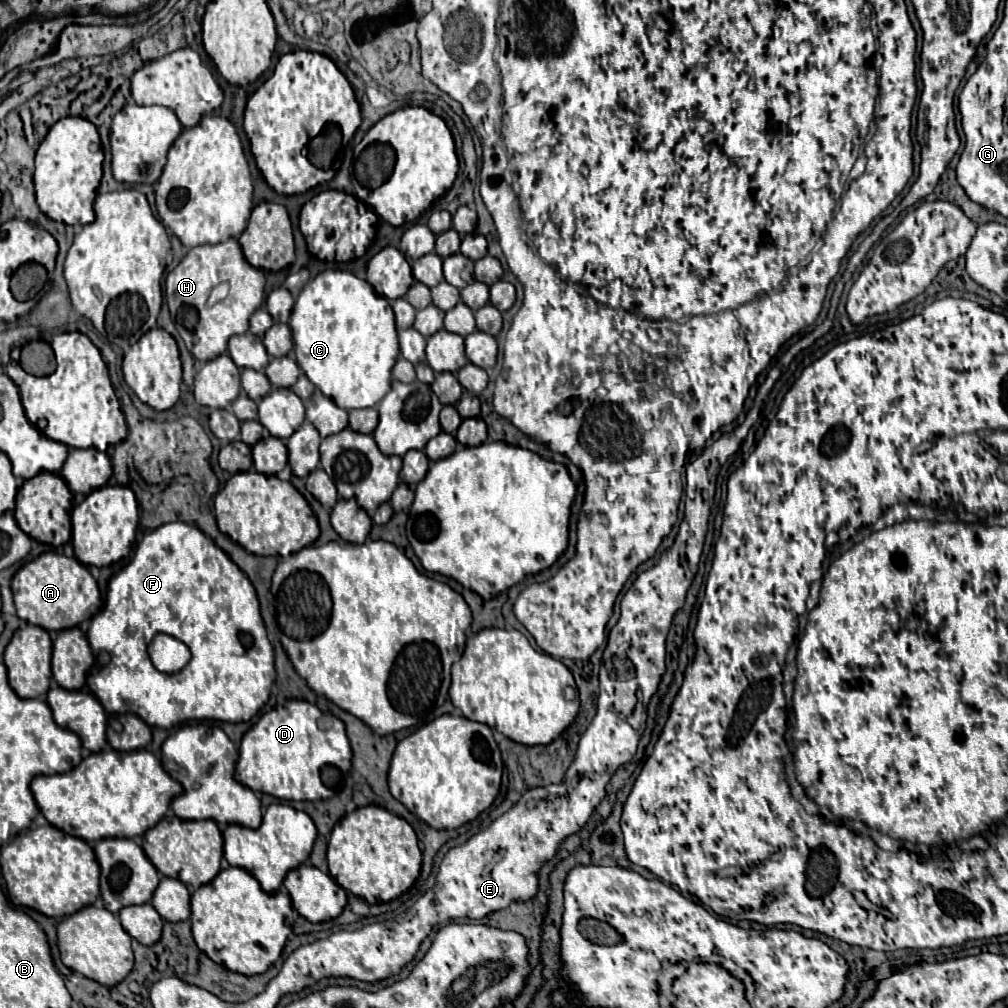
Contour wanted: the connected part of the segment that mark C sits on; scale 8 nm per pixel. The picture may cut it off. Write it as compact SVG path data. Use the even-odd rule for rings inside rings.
M344 270L320 272L314 280L310 280L302 288L292 308L288 324L292 330L294 354L300 370L322 394L332 398L336 406L342 406L344 410L376 406L390 392L392 386L390 370L398 358L394 312L386 298L382 298L366 280Z

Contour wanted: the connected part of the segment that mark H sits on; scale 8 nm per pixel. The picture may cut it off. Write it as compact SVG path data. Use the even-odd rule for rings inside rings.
M234 238L214 246L204 244L192 248L184 260L168 272L164 280L164 296L176 330L196 360L208 362L224 354L230 336L248 332L248 320L264 300L264 282L264 272L246 262L240 244ZM220 282L230 284L230 294L216 304L208 304L212 288Z

